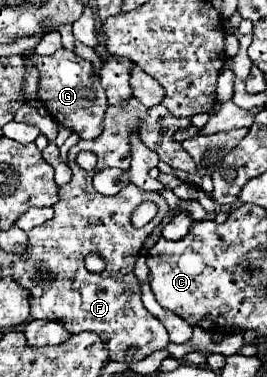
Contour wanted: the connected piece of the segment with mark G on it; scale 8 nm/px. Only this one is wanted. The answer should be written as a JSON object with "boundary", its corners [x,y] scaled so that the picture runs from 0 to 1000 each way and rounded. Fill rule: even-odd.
{"boundary":[[[221,127],[191,149],[116,149],[139,186],[154,191],[146,212],[146,271],[184,292],[191,313],[228,334],[266,340],[296,366],[341,371],[386,350],[386,302],[408,286],[401,255],[371,223],[371,202],[348,186],[348,170],[296,154],[281,138]]]}

